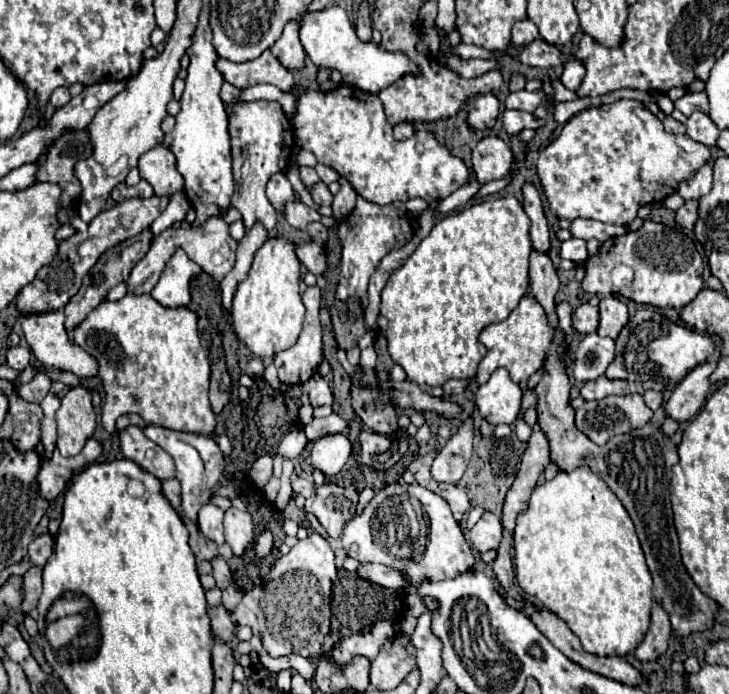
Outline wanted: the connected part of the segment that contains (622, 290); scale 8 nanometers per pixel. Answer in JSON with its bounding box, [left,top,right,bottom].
[581,220,703,308]

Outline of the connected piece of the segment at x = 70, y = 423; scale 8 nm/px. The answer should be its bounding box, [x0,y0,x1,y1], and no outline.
[57,386,95,456]

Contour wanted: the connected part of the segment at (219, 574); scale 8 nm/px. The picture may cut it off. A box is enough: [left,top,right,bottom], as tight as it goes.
[211,556,231,590]

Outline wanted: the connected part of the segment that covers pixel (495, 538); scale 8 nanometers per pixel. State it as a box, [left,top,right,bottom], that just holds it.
[469,512,501,552]

